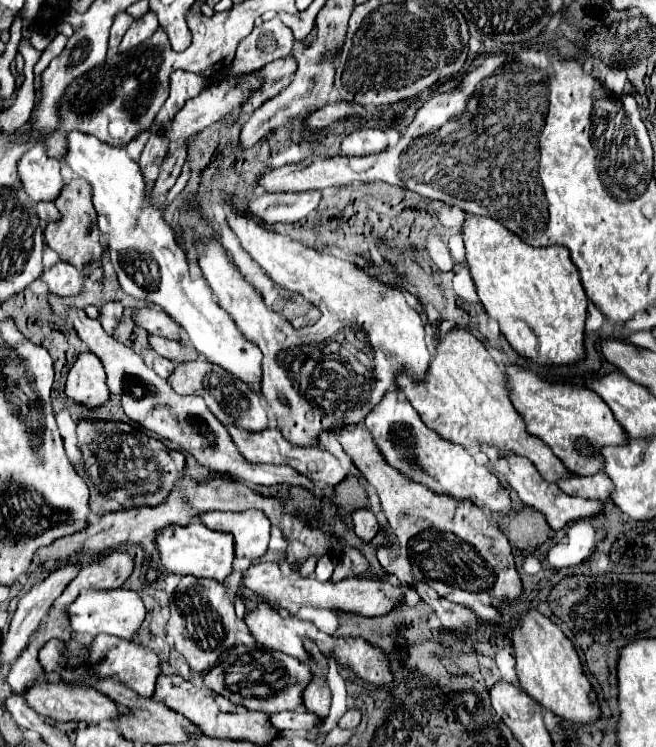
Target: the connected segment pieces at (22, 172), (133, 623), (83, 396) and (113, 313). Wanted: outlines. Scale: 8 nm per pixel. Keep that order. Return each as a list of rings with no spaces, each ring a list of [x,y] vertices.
[[[45,145],[33,147],[19,159],[19,177],[25,193],[35,201],[55,201],[63,179],[59,173],[59,161],[51,159],[45,151]]]
[[[127,589],[81,591],[81,595],[71,603],[67,613],[75,633],[89,633],[93,637],[99,633],[105,633],[119,639],[127,639],[127,641],[133,641],[135,633],[145,621],[145,607],[141,597],[135,591],[127,591]]]
[[[89,351],[79,353],[77,361],[67,373],[65,393],[73,401],[83,403],[87,407],[97,407],[109,399],[103,365],[93,353]]]
[[[107,303],[99,309],[99,323],[103,325],[103,329],[113,335],[117,323],[121,321],[121,315],[123,315],[123,305],[121,303]]]

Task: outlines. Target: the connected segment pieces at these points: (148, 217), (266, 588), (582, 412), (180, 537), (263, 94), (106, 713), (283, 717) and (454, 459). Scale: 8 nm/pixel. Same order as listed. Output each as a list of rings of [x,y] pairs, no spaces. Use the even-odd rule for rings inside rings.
[[[69,131],[67,153],[63,163],[83,177],[93,191],[93,205],[97,211],[97,225],[101,233],[109,235],[111,263],[115,267],[121,289],[141,301],[163,307],[189,335],[193,347],[211,363],[221,365],[241,381],[259,391],[261,351],[245,341],[235,327],[229,313],[225,313],[209,287],[189,273],[189,263],[181,247],[177,247],[173,229],[163,221],[157,207],[145,203],[145,181],[139,165],[127,155],[123,147],[113,147],[89,133]]]
[[[253,563],[247,569],[241,571],[243,575],[243,587],[265,599],[265,603],[271,609],[285,609],[289,615],[297,615],[303,607],[311,609],[335,609],[341,613],[351,613],[351,615],[365,615],[365,617],[379,617],[391,613],[395,607],[399,607],[407,593],[415,591],[413,585],[393,585],[389,581],[381,579],[365,579],[365,577],[353,577],[353,579],[343,579],[339,583],[331,581],[317,581],[315,575],[311,577],[297,577],[297,573],[291,573],[289,577],[281,575],[279,565],[275,563]]]
[[[511,365],[505,367],[505,373],[509,379],[513,405],[523,415],[527,431],[541,437],[569,471],[577,475],[605,473],[605,459],[601,455],[601,449],[627,443],[627,435],[615,421],[609,405],[591,389],[547,383],[527,367]]]
[[[199,521],[189,525],[169,525],[155,535],[157,559],[149,561],[149,569],[145,573],[145,581],[153,583],[163,573],[173,575],[195,575],[195,577],[209,577],[215,581],[223,581],[231,573],[233,561],[233,535],[211,531]]]
[[[289,57],[289,59],[277,59],[277,61],[269,63],[267,67],[257,69],[255,73],[261,77],[263,83],[261,83],[259,89],[255,89],[255,91],[241,103],[241,107],[239,107],[241,115],[251,113],[251,111],[257,109],[263,101],[275,97],[281,89],[285,89],[285,87],[291,83],[291,79],[293,79],[295,69],[297,69],[297,61],[295,61],[293,57]]]
[[[37,681],[37,685],[29,687],[29,693],[25,693],[25,701],[31,709],[35,709],[41,715],[47,715],[55,721],[85,721],[85,723],[111,723],[117,717],[121,717],[123,707],[115,701],[111,701],[107,695],[103,695],[97,689],[67,689],[65,683],[53,685],[49,681]]]
[[[305,709],[275,713],[275,715],[271,715],[271,721],[281,731],[285,731],[285,729],[291,729],[291,731],[311,731],[311,729],[315,729],[321,723],[321,719],[315,713],[305,711]]]
[[[391,389],[385,399],[375,405],[369,417],[365,417],[365,425],[371,431],[383,459],[407,479],[425,485],[433,493],[441,493],[453,499],[469,499],[473,505],[491,513],[507,515],[511,511],[509,491],[497,481],[497,477],[487,467],[477,465],[461,445],[445,441],[435,431],[431,431],[401,391]]]

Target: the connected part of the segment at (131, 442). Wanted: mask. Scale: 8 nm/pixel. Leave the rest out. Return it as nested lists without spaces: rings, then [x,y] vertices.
[[[79,419],[77,439],[83,453],[83,467],[91,483],[101,495],[129,507],[157,507],[175,489],[175,483],[185,473],[185,455],[167,449],[159,439],[149,437],[145,431],[135,429],[129,423],[115,421],[87,421]]]

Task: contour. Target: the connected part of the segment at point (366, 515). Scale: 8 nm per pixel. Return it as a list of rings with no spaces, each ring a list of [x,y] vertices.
[[[359,509],[353,513],[353,523],[355,523],[355,533],[357,537],[361,537],[363,541],[371,541],[375,537],[375,533],[379,531],[379,523],[377,523],[377,515],[371,513],[369,509]]]

